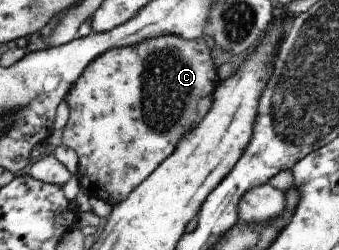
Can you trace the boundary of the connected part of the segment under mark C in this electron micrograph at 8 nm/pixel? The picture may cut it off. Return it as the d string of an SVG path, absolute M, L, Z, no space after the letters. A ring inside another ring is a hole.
M163 34L163 36L155 36L153 39L143 40L135 45L111 48L111 50L103 52L101 56L97 56L85 66L83 72L79 74L79 78L75 80L75 83L69 88L69 92L63 98L69 110L69 118L61 130L62 145L71 148L77 154L77 172L75 172L75 175L79 189L85 196L96 197L113 206L118 201L124 200L141 182L145 181L145 178L149 177L149 174L153 173L153 170L157 169L157 166L161 165L161 162L165 161L165 158L173 153L183 134L189 133L191 130L191 124L197 116L196 105L199 99L212 94L216 88L218 76L209 54L210 49L205 38L185 40L185 38L175 34Z

